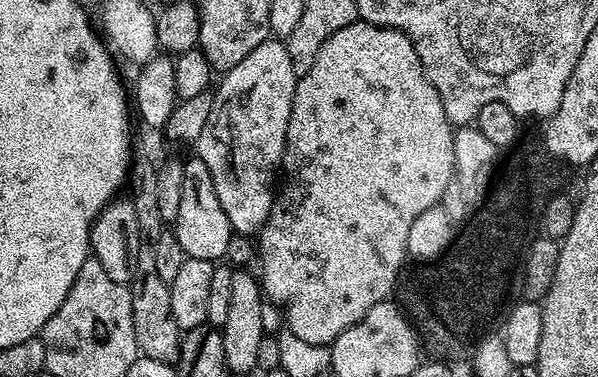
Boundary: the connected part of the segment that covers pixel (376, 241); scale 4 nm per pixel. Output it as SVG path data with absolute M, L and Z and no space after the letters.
M358 19L350 27L342 27L342 31L337 31L335 35L330 35L330 39L326 39L326 47L318 51L314 67L310 67L310 71L306 71L306 75L299 77L296 82L290 123L286 127L282 184L273 196L270 215L258 234L258 280L262 292L271 304L273 301L280 308L280 313L284 316L283 324L294 335L298 335L299 339L306 343L331 346L338 335L342 335L342 331L354 327L363 319L366 311L375 306L377 298L391 294L394 282L392 276L399 265L401 253L404 252L404 237L410 239L410 227L414 224L414 219L418 219L418 215L422 215L427 207L440 201L445 181L450 179L449 165L453 163L455 153L453 132L454 126L448 120L438 91L434 91L434 83L426 79L418 51L414 51L410 39L402 31L384 29L380 25L371 25L369 21Z

